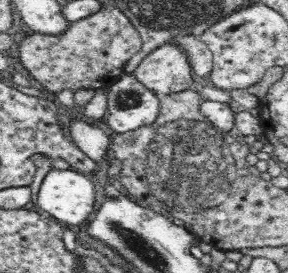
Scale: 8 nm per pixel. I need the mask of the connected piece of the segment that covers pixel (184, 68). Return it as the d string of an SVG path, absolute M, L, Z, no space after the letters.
M174 43L154 49L142 59L132 74L158 96L194 88L188 55Z

